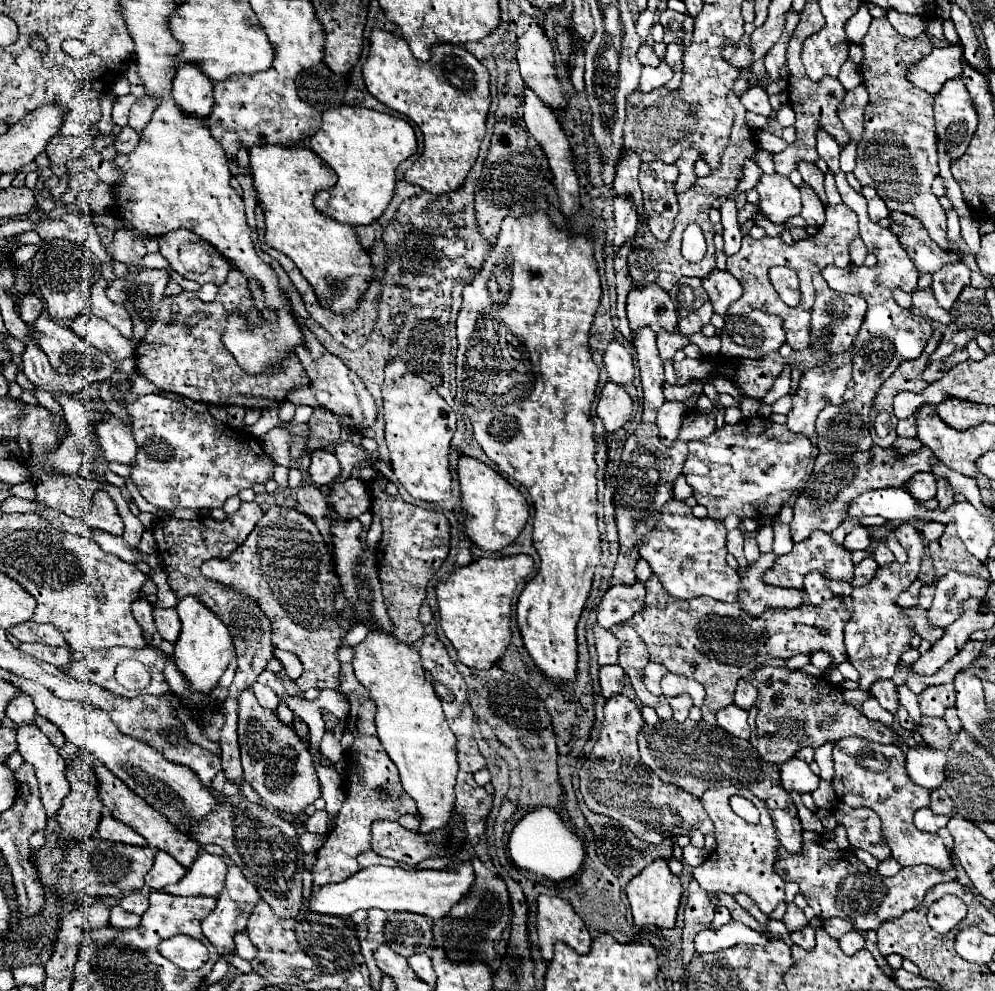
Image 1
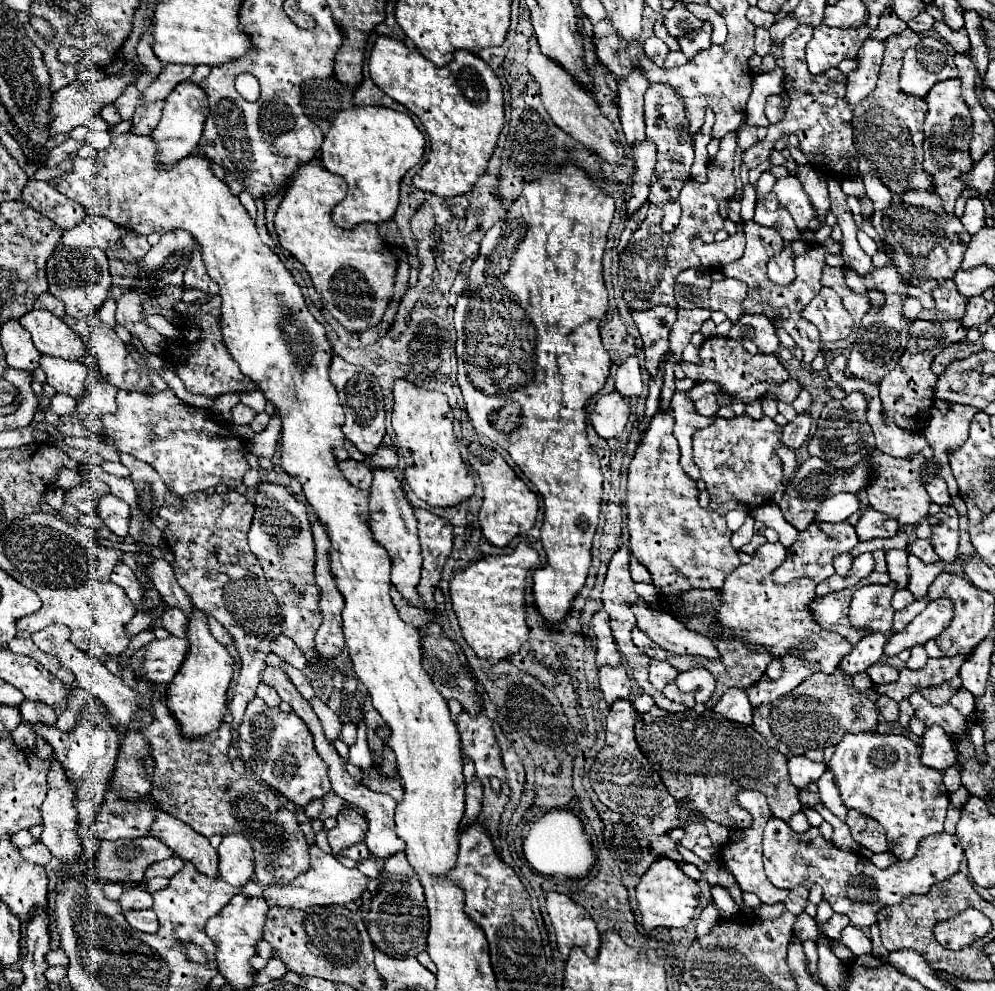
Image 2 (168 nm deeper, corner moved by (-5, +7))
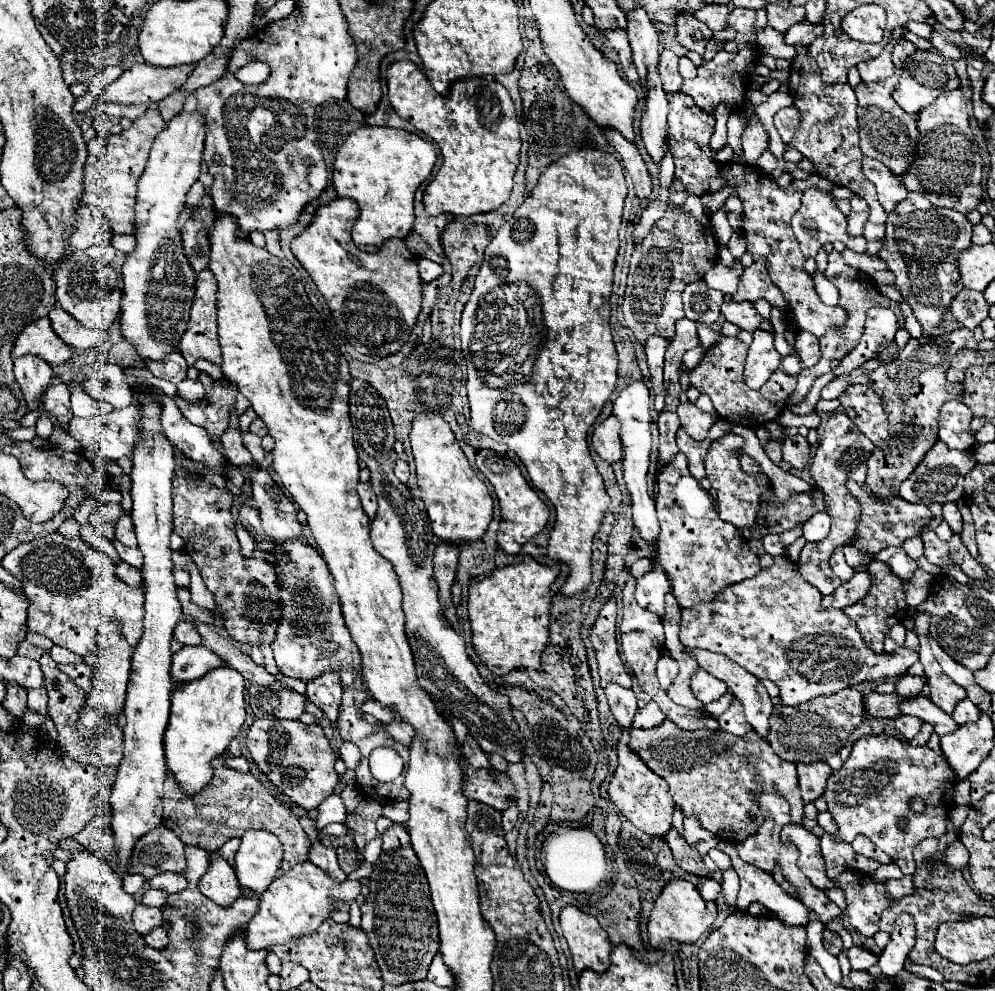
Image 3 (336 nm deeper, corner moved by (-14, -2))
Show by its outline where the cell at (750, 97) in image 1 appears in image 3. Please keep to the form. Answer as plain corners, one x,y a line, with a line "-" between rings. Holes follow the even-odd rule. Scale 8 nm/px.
788,106
776,112
774,116
774,124
778,128
778,134
782,138
782,142
790,142
798,124
800,124
800,112
796,106

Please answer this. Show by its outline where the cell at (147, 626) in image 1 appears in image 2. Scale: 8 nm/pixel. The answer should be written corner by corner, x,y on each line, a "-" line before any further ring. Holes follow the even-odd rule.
117,565
111,573
111,581
115,581
119,587
123,587
123,591
127,593
127,597
135,603
135,605
141,605
143,601
143,589
141,589
141,583
137,581
135,573
127,567
127,565

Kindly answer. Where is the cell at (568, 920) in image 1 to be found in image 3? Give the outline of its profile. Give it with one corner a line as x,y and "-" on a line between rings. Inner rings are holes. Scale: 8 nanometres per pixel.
564,906
560,912
560,926
578,974
586,968
596,972
608,970
612,944
594,916
580,912
576,906

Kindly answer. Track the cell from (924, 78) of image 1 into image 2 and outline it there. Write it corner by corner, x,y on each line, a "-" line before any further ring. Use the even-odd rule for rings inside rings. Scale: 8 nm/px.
923,37
915,47
909,47
903,55
899,87
907,95
925,97
931,85
955,77
957,69
947,45
939,39

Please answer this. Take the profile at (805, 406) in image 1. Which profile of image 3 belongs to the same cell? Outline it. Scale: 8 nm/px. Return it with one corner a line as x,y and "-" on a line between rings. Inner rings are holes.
792,436
784,438
782,446
782,456
786,462
790,462
794,468
804,470
810,462
810,444
804,436

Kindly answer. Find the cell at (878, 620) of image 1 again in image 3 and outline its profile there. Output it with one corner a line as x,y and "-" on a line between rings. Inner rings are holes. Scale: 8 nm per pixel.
904,675
896,682
896,692
904,698
914,698
918,694
922,694
922,684
926,681
924,676

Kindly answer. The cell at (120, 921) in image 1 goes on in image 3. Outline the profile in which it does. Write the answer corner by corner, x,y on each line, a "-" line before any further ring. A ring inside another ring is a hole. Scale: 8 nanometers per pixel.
158,926
158,928
152,930
152,932
148,932
148,934
144,936
144,940
146,940
146,944
152,946
152,948
164,948
164,946
168,944
168,936
166,936
166,930
164,930
162,926

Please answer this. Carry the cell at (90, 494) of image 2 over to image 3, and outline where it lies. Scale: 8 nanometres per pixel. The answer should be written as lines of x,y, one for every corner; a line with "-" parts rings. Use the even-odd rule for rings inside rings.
106,502
100,504
96,510
92,510
89,516
89,523
94,529
102,533
108,540
115,539
115,525
118,516
122,514
122,504
120,502

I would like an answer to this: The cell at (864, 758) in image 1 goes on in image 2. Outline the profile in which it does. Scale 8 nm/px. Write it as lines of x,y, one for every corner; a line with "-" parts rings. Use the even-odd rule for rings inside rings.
851,733
841,739
827,763
827,769
835,775
843,805
875,819
885,829
889,853
897,859
915,857
923,837
943,831
949,805
943,773
925,767
919,757
921,745
905,735

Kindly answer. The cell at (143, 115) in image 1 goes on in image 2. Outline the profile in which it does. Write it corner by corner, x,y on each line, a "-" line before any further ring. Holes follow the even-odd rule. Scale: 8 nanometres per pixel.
165,65
159,77
147,87
143,101
151,103
151,101
167,99
167,95
177,87
177,83
187,81
193,71
195,71
193,65

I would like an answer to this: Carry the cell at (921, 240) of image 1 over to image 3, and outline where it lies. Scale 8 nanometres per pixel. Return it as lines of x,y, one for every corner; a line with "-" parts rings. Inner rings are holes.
908,192
894,212
888,214
884,240
886,244
878,256
896,274
896,286
902,298
912,306
924,332
932,330
944,318
952,298
964,288
960,270
956,270
956,258
960,250
972,246
972,224
964,214
952,208
932,206
922,194

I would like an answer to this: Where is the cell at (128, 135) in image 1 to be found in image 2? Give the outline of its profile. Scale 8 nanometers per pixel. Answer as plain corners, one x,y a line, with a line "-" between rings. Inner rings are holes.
165,101
141,103
141,105
135,109
131,133
135,133
135,135
149,135
149,133
155,129
155,125
159,123
163,105
165,105

